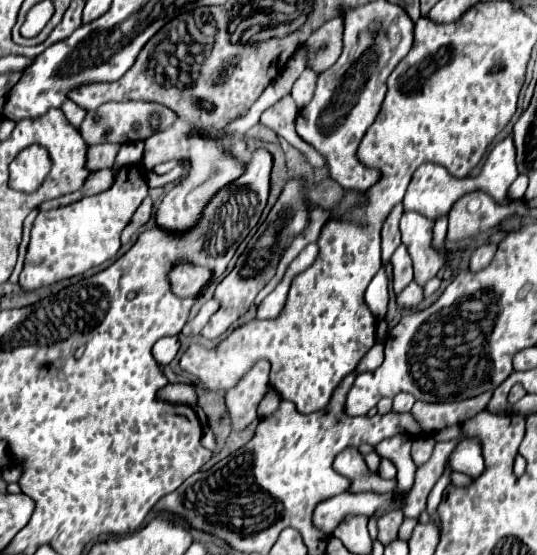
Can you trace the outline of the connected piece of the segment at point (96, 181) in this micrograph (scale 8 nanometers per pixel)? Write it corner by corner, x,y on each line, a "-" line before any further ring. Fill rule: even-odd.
104,169
99,171
93,171
85,181
85,185
75,191
75,193
69,193
65,197
57,197
57,199
51,199
51,201
45,201
39,205
39,211
49,211
49,209
57,209
61,205
69,205
69,203
75,203
83,197
89,197
89,195
97,195
97,193
103,193
107,191
111,185
113,185
114,179
112,169

